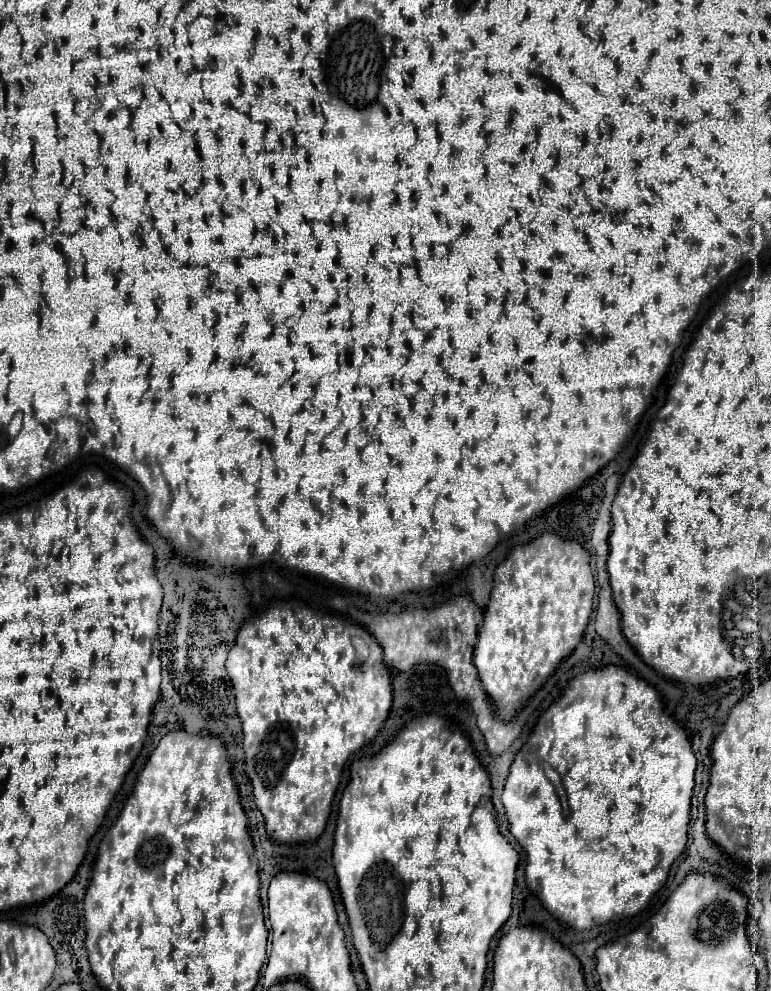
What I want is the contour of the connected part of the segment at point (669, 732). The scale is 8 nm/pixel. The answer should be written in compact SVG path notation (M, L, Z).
M602 667L584 671L576 679L568 683L562 697L538 719L532 735L524 743L520 753L516 755L508 781L504 785L502 803L506 809L506 819L510 823L510 831L526 851L528 865L526 865L526 885L532 895L538 897L542 907L552 913L558 921L570 925L576 931L588 931L596 925L618 921L628 915L640 913L654 893L666 883L670 865L674 859L686 849L688 841L688 821L690 821L690 797L694 787L694 771L696 771L696 757L692 753L692 743L688 733L682 729L678 721L664 713L660 697L654 687L650 687L644 679L638 679L634 673L622 667Z

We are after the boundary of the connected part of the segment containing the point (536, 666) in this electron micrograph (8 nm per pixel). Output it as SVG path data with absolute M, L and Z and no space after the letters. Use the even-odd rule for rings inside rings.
M544 533L524 547L514 547L510 555L494 571L494 589L484 609L484 623L478 631L474 651L474 665L488 695L496 717L512 721L546 683L556 667L580 643L588 619L592 615L594 577L590 569L590 555L576 541L564 541L554 533Z

